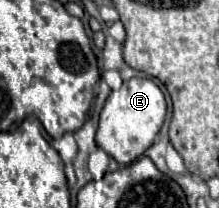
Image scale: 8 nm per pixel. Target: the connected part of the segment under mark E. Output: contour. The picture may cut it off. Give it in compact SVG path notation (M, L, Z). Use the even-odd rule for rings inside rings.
M133 77L125 81L121 89L111 91L111 95L107 97L101 117L99 117L95 141L117 163L129 165L153 145L165 121L165 113L167 113L167 105L165 105L165 97L161 89L147 77Z

